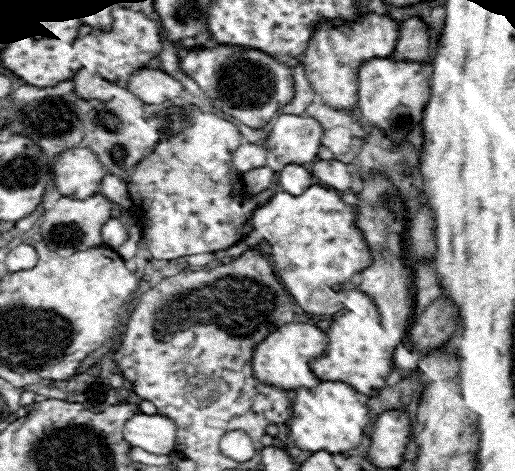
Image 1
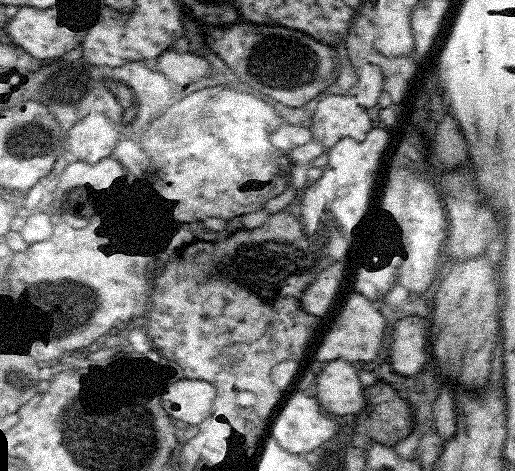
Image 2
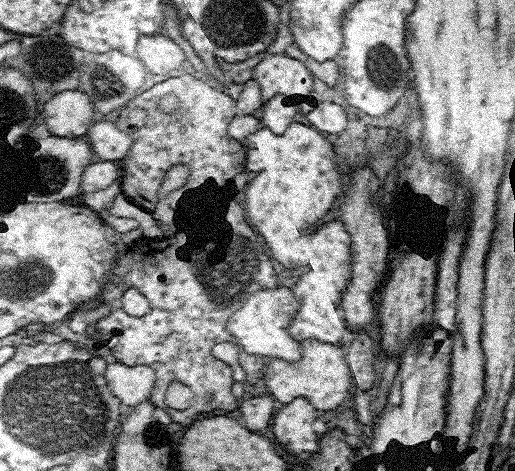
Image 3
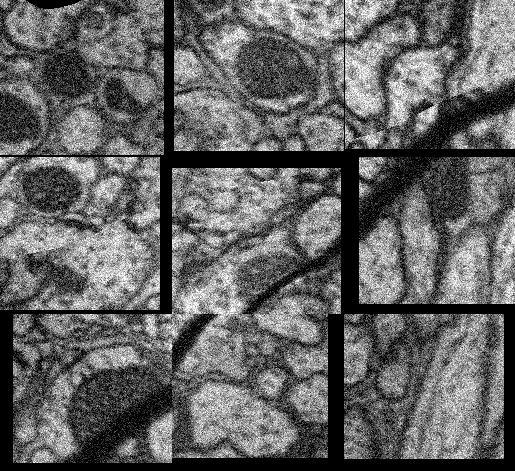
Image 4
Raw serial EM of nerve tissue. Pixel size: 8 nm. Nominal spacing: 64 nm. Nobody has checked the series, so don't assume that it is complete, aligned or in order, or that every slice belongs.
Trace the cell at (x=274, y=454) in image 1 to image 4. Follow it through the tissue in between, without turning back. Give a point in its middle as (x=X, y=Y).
(x=271, y=384)

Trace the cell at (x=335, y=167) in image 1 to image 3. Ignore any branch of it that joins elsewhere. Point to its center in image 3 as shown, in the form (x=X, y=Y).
(x=329, y=118)

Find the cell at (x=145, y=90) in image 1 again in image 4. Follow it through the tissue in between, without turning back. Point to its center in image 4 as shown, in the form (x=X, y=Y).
(x=182, y=66)

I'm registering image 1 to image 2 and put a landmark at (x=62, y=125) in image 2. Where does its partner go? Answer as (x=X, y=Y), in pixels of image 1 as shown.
(x=54, y=156)

